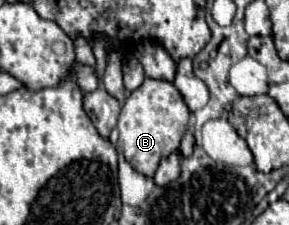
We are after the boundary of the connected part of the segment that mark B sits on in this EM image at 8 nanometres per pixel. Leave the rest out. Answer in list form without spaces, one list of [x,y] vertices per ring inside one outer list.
[[[145,78],[145,82],[135,92],[131,92],[131,96],[123,104],[117,124],[119,130],[117,148],[123,150],[127,162],[137,172],[153,176],[159,166],[159,160],[179,150],[179,142],[187,130],[189,116],[191,112],[185,106],[185,100],[181,98],[181,92],[173,86],[173,82]]]

